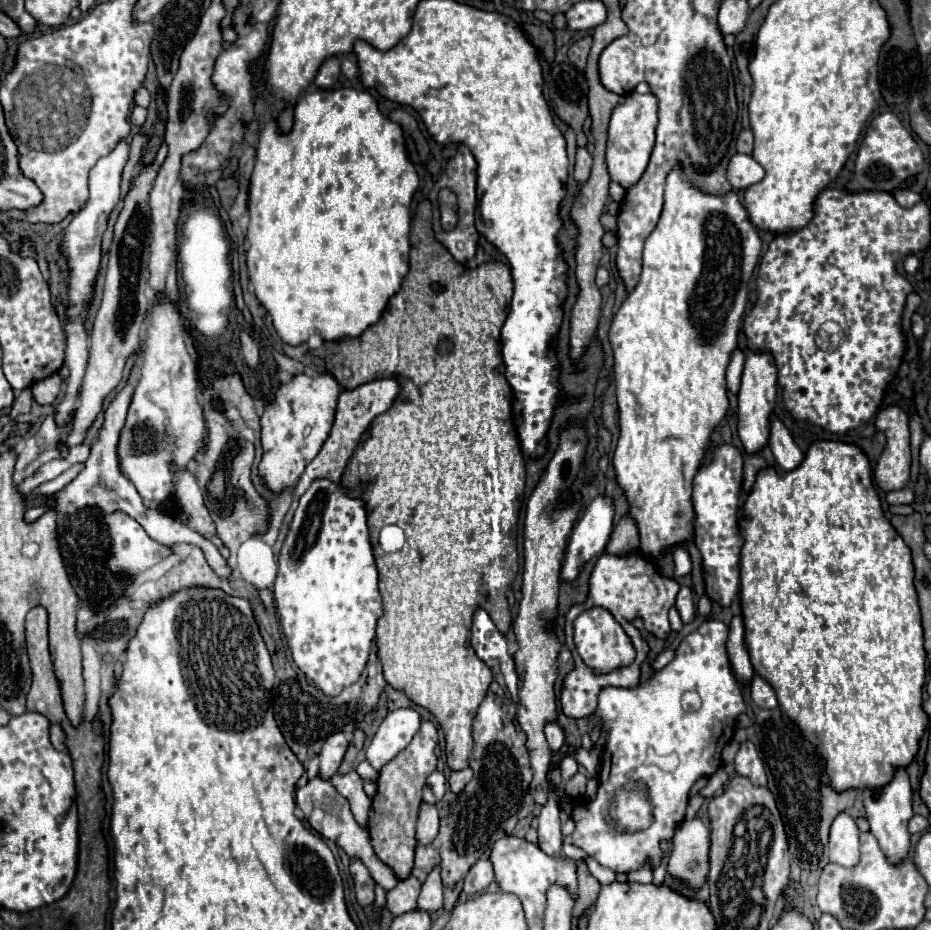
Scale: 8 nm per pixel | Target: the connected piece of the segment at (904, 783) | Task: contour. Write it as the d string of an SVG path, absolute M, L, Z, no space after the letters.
M897 768L895 778L887 786L881 788L879 798L873 798L873 790L863 790L863 802L865 802L871 832L877 838L887 862L893 866L899 866L907 858L909 848L911 848L911 834L907 830L907 824L915 816L911 808L911 786L909 786L907 772L903 768Z

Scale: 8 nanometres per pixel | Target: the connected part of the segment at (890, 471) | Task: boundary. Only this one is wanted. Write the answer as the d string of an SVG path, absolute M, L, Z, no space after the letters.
M897 406L883 408L877 414L877 426L885 428L887 446L875 466L875 482L883 492L901 490L909 480L911 466L907 414Z

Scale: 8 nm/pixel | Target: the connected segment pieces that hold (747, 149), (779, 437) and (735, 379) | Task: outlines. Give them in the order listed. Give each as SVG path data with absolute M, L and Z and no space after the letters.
M749 128L741 130L741 134L737 136L737 152L743 152L743 154L753 152L753 132Z
M775 416L771 418L771 438L769 438L769 446L771 446L773 454L775 454L777 466L783 472L791 472L791 470L795 470L803 462L803 452L795 446L795 442L789 436L787 428Z
M735 350L727 368L727 388L737 394L739 392L739 384L741 384L741 374L743 374L743 364L745 364L745 356L741 350Z

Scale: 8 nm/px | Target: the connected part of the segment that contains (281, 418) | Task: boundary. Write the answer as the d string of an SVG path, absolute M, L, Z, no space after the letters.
M301 374L295 376L289 384L281 384L275 400L265 406L261 416L261 444L265 454L259 464L259 474L273 492L281 492L283 488L293 486L305 466L319 454L335 422L339 394L341 386L337 380L333 380L333 376L323 374L319 378L309 378Z

